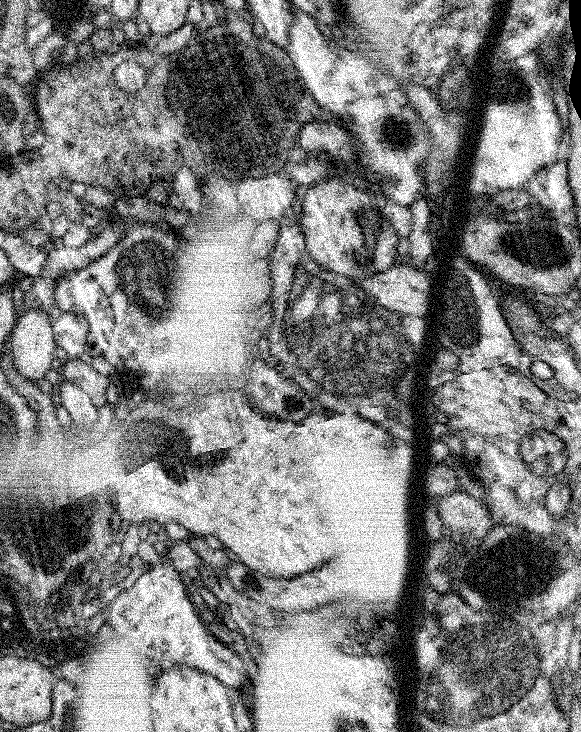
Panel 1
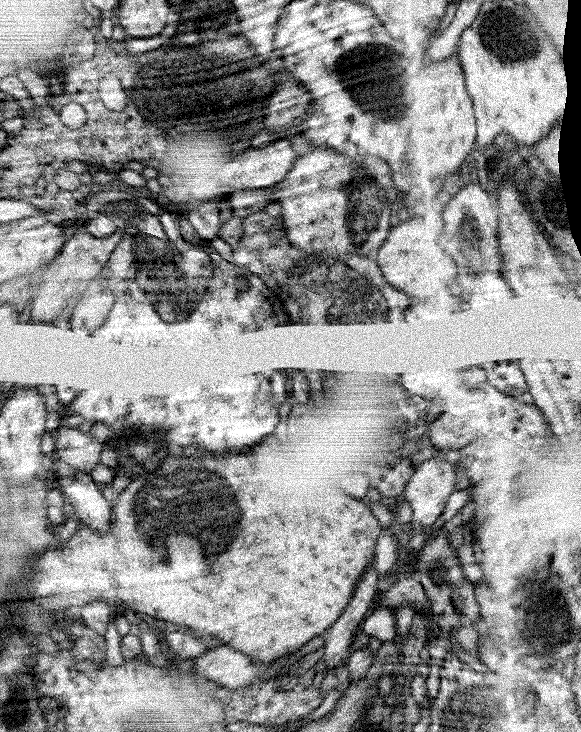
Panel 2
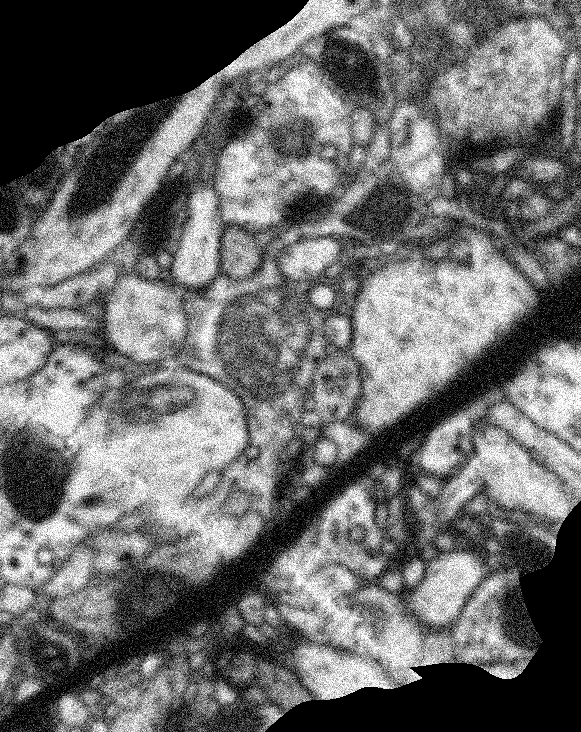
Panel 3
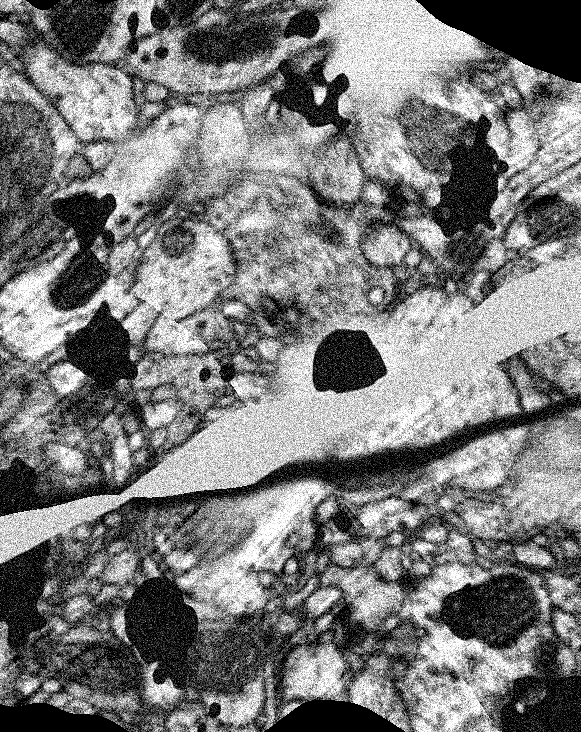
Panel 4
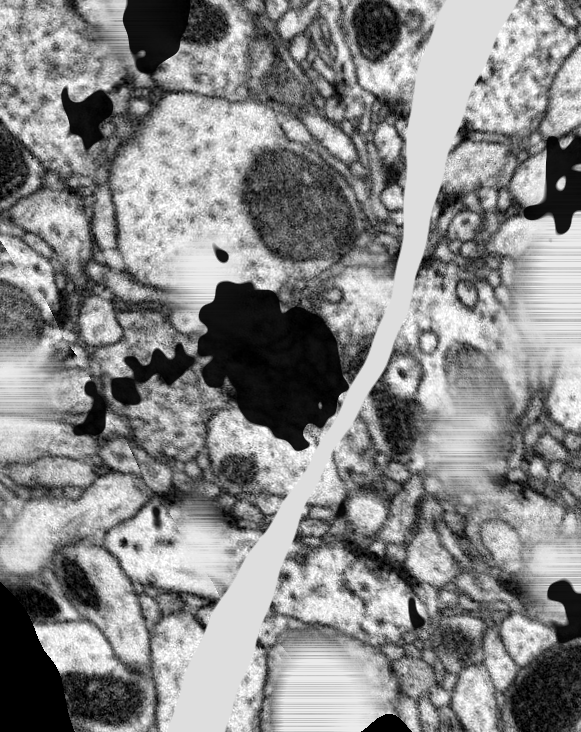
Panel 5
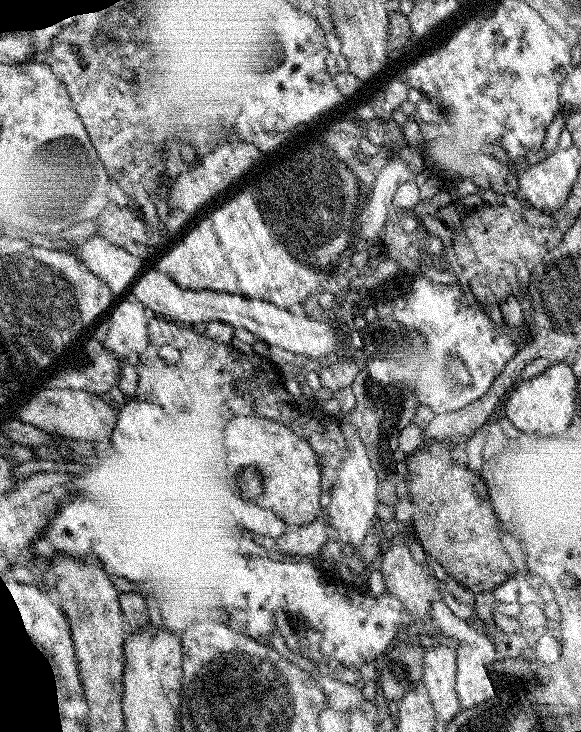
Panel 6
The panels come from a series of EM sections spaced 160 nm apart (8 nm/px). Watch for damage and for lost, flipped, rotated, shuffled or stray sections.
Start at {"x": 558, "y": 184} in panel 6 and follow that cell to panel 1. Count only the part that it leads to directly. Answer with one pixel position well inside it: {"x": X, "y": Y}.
{"x": 33, "y": 346}

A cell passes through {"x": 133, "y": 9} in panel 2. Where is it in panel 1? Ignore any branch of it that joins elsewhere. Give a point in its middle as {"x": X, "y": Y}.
{"x": 165, "y": 5}

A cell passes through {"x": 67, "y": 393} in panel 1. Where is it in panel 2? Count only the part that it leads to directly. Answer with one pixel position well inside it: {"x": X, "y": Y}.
{"x": 82, "y": 493}

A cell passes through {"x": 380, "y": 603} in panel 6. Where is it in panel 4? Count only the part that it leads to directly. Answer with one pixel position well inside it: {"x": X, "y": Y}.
{"x": 92, "y": 287}

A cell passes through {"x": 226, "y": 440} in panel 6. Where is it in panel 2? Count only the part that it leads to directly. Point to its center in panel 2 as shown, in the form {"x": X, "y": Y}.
{"x": 333, "y": 209}

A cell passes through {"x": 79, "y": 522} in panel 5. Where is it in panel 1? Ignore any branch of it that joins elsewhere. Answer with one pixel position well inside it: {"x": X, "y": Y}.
{"x": 408, "y": 291}

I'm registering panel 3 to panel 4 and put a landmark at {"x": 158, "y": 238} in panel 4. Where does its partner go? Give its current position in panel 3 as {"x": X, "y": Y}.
{"x": 143, "y": 405}

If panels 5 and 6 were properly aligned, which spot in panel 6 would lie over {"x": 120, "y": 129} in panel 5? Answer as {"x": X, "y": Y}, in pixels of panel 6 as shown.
{"x": 196, "y": 170}

